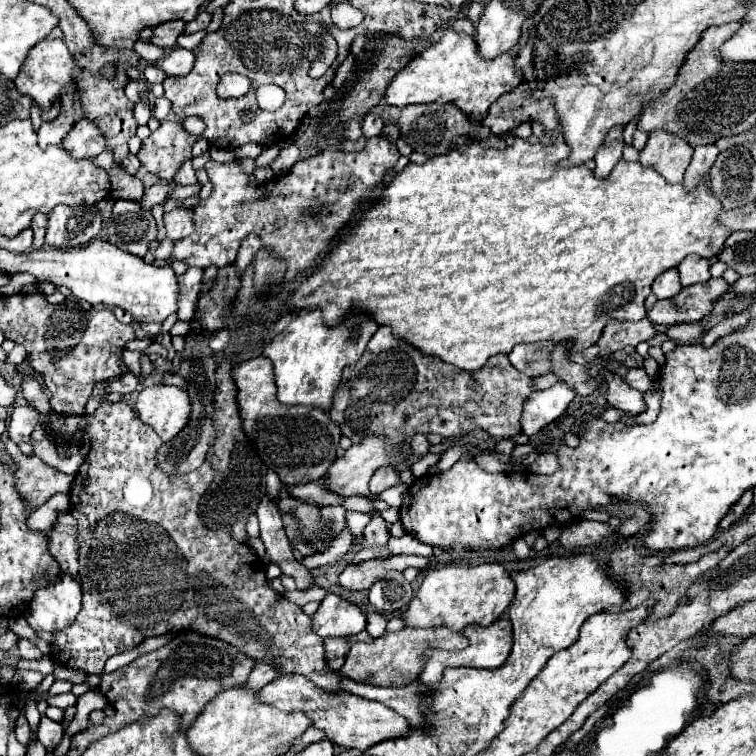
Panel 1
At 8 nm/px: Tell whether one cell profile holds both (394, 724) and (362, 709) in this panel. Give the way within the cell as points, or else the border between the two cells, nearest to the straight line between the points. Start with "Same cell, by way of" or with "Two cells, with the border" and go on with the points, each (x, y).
Same cell, by way of (393, 723)

